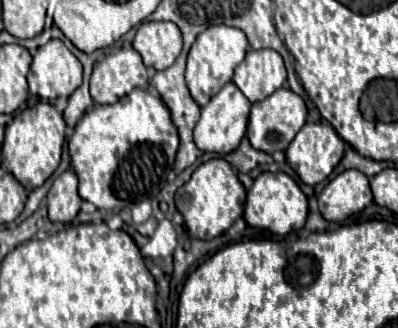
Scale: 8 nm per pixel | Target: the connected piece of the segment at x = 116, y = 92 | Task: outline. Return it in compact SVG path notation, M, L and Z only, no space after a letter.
M122 48L94 64L90 94L98 104L116 104L134 88L148 86L148 70L134 48Z

